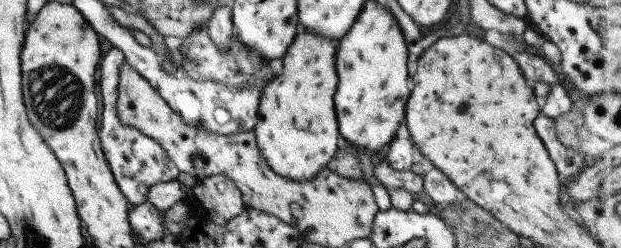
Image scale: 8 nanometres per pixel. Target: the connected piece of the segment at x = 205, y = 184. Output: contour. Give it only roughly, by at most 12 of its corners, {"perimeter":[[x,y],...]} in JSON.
{"perimeter":[[198,179],[192,192],[208,219],[224,225],[245,208],[233,181]]}

